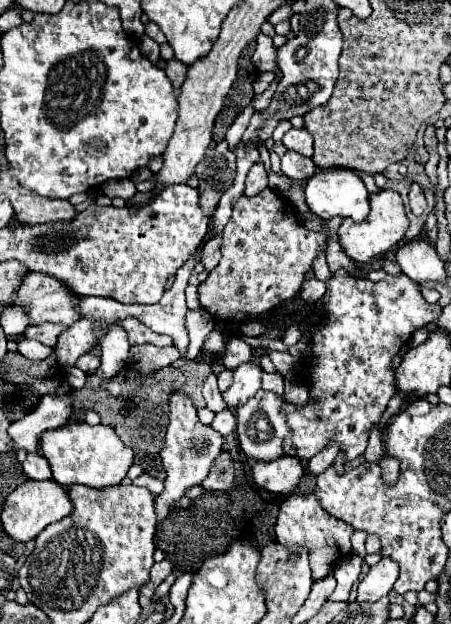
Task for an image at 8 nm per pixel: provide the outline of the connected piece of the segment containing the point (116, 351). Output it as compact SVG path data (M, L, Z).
M111 324L103 338L99 340L99 346L103 356L103 374L109 380L125 366L129 358L129 338L125 338L125 328L121 324Z

